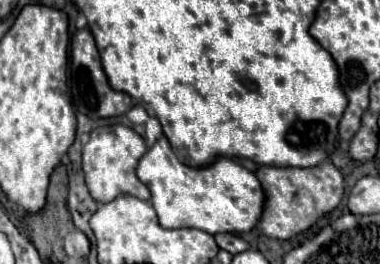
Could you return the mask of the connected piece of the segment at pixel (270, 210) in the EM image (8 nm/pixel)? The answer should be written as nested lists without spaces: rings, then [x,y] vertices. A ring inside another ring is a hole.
[[[324,161],[312,169],[258,167],[256,177],[266,191],[266,205],[264,205],[264,213],[260,219],[260,229],[270,239],[288,241],[294,235],[304,233],[320,217],[334,211],[344,197],[342,173],[330,161]]]

